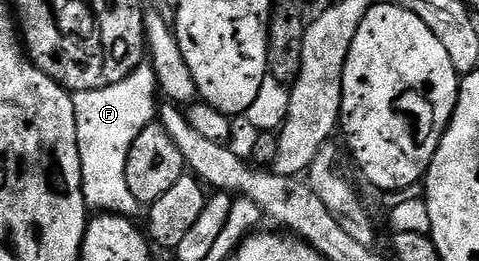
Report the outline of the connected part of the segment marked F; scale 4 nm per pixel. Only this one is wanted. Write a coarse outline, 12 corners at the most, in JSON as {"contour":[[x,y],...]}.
{"contour":[[149,64],[73,94],[86,207],[136,215],[127,156],[159,106]]}

